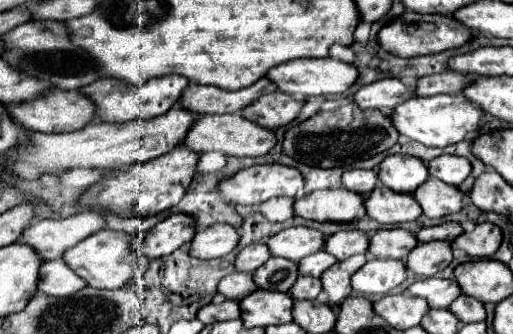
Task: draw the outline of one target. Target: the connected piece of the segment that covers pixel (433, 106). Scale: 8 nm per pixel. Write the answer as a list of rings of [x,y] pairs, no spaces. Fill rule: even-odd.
[[[463,93],[459,95],[435,95],[435,97],[415,97],[401,103],[393,113],[393,125],[397,131],[413,141],[419,141],[427,147],[447,147],[455,145],[469,135],[479,133],[481,123],[487,115],[481,111],[481,107],[475,107],[475,103],[469,103]]]

